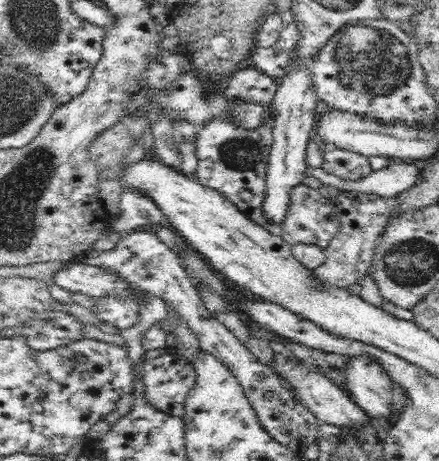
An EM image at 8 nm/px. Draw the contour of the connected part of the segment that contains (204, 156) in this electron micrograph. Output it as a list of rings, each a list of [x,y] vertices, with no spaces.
[[[225,115],[207,121],[195,139],[198,182],[225,194],[242,214],[268,230],[272,230],[274,226],[263,212],[263,199],[265,199],[266,165],[273,146],[272,129],[272,122],[268,117],[261,126],[245,129]]]

